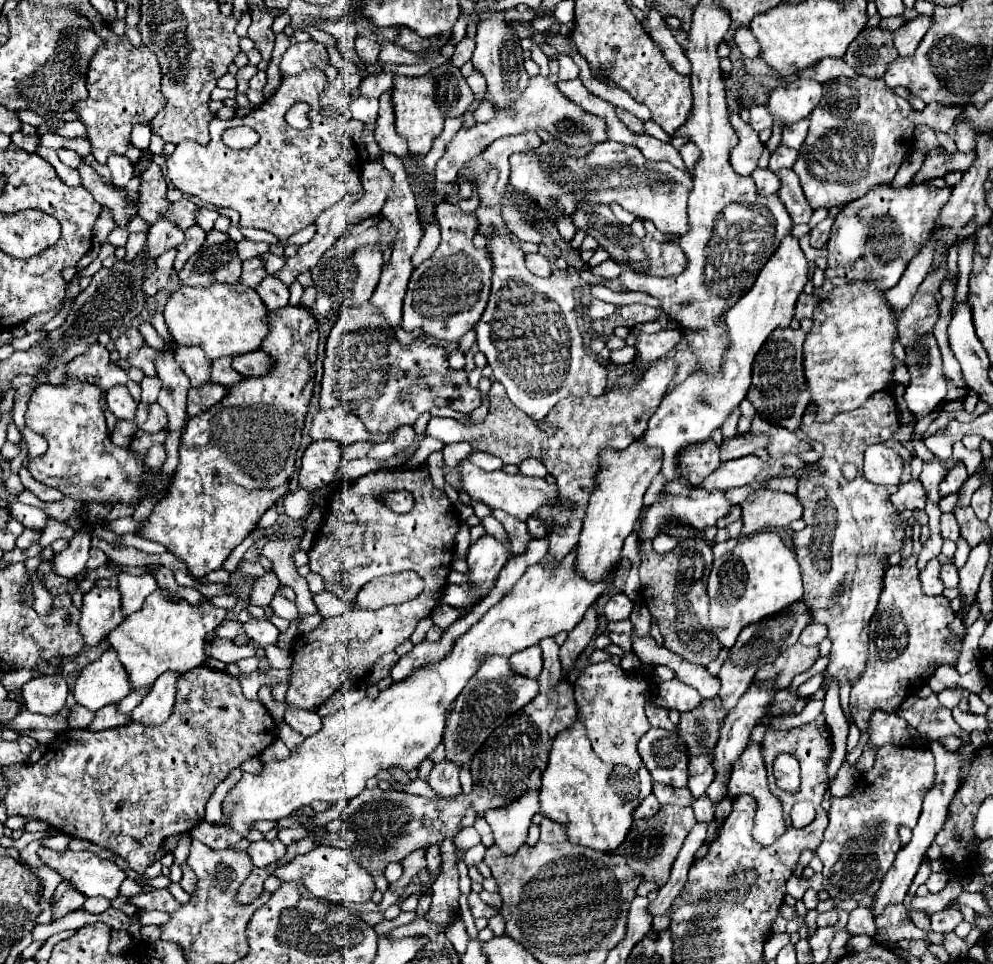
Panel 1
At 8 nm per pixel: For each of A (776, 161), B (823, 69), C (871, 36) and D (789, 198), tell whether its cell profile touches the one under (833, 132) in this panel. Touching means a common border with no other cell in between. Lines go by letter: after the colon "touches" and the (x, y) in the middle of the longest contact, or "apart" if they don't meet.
A: touches (796, 159)
B: touches (841, 77)
C: touches (871, 77)
D: touches (802, 189)

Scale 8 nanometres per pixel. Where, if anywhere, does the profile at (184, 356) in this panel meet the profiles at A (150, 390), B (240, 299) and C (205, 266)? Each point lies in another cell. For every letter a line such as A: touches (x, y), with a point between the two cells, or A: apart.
A: apart
B: touches (198, 346)
C: apart

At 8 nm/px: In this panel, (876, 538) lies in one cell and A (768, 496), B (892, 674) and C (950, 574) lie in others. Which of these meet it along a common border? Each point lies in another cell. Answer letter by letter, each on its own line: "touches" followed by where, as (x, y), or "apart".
A: touches (802, 505)
B: touches (869, 624)
C: apart

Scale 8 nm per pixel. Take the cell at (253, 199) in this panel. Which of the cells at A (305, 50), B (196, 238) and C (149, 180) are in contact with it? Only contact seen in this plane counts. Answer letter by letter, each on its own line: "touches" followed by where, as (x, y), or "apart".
A: touches (304, 70)
B: apart
C: touches (165, 178)

